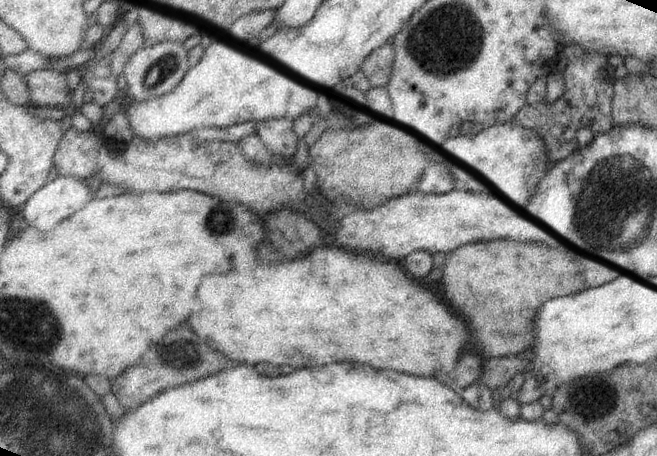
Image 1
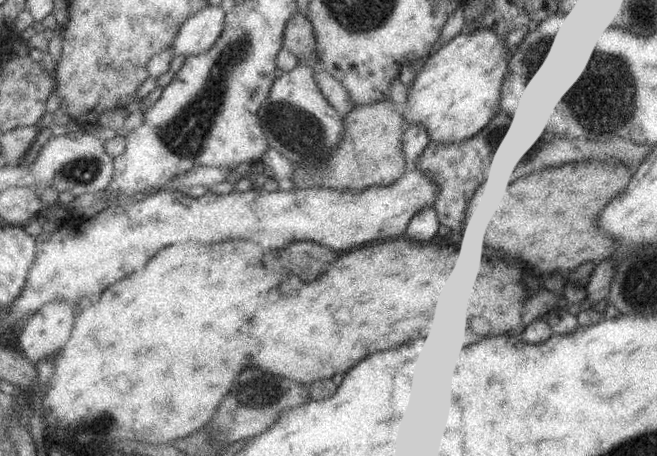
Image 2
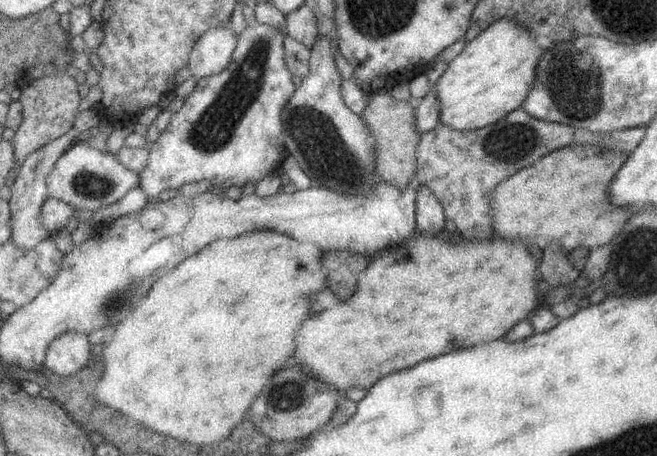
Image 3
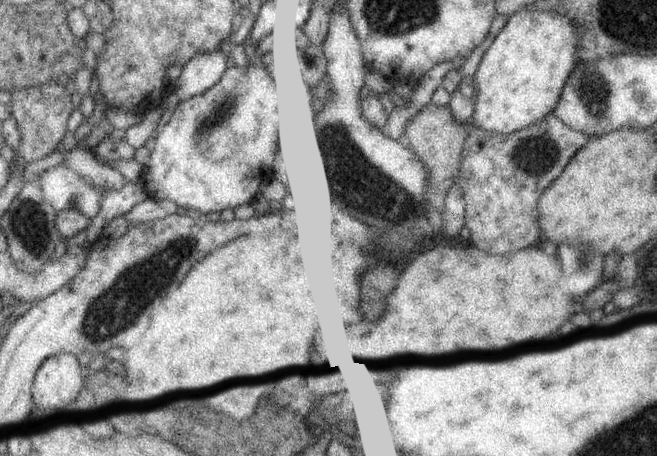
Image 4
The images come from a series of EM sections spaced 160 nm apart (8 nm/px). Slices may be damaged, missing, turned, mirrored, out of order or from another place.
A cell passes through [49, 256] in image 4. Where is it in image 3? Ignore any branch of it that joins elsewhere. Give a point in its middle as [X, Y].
[30, 191]

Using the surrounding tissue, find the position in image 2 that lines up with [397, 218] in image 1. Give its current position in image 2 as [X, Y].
[382, 206]

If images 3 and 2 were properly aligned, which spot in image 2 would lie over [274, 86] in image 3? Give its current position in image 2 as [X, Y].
[258, 83]

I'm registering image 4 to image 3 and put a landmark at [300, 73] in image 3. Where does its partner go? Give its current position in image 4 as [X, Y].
[311, 81]

